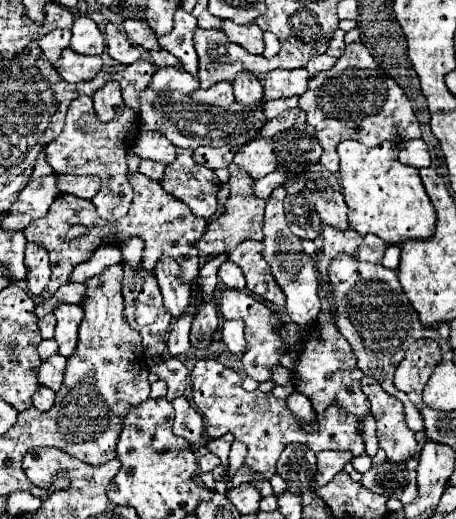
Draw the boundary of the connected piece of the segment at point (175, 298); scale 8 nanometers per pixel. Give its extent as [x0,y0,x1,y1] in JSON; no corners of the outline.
[156,256,192,318]

